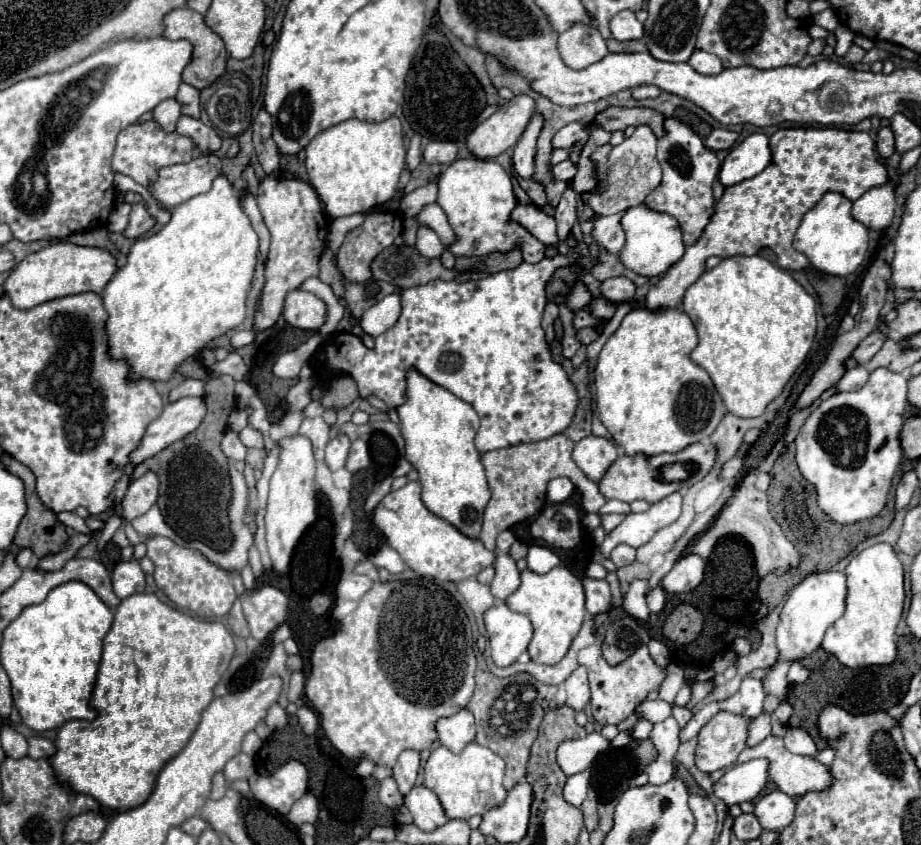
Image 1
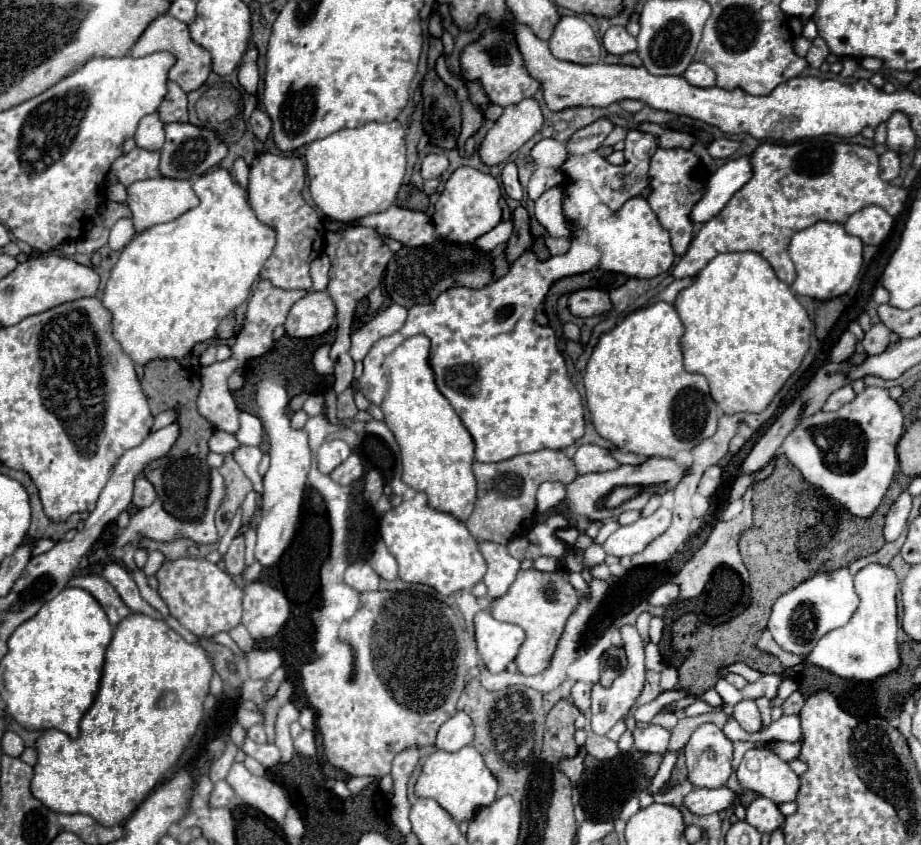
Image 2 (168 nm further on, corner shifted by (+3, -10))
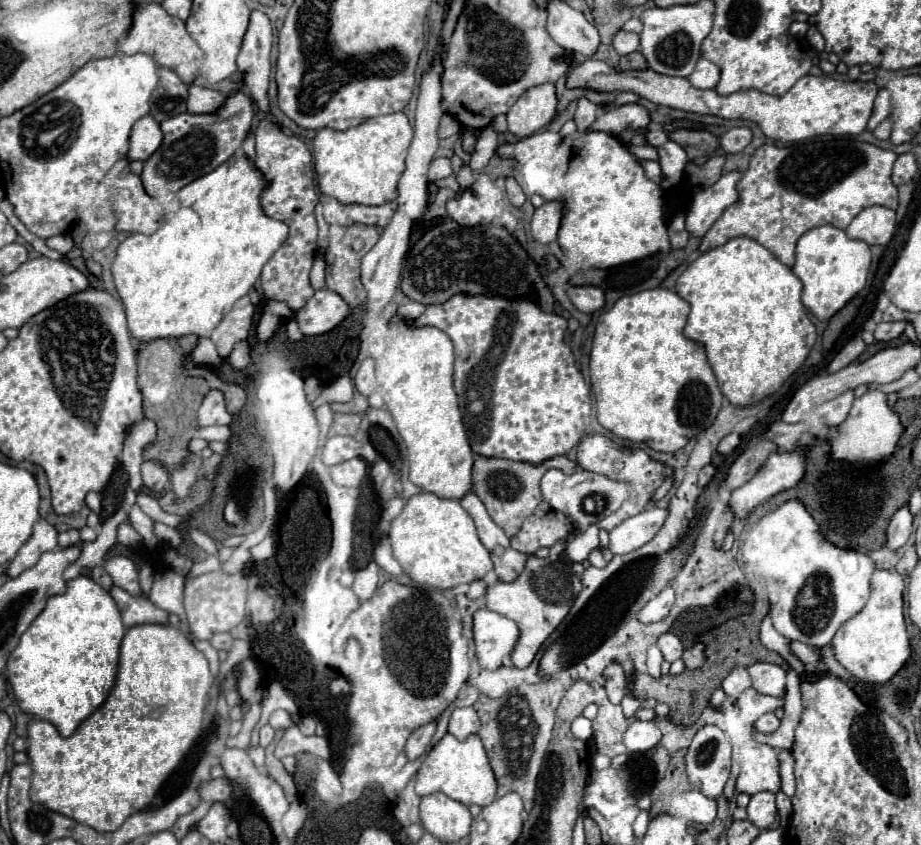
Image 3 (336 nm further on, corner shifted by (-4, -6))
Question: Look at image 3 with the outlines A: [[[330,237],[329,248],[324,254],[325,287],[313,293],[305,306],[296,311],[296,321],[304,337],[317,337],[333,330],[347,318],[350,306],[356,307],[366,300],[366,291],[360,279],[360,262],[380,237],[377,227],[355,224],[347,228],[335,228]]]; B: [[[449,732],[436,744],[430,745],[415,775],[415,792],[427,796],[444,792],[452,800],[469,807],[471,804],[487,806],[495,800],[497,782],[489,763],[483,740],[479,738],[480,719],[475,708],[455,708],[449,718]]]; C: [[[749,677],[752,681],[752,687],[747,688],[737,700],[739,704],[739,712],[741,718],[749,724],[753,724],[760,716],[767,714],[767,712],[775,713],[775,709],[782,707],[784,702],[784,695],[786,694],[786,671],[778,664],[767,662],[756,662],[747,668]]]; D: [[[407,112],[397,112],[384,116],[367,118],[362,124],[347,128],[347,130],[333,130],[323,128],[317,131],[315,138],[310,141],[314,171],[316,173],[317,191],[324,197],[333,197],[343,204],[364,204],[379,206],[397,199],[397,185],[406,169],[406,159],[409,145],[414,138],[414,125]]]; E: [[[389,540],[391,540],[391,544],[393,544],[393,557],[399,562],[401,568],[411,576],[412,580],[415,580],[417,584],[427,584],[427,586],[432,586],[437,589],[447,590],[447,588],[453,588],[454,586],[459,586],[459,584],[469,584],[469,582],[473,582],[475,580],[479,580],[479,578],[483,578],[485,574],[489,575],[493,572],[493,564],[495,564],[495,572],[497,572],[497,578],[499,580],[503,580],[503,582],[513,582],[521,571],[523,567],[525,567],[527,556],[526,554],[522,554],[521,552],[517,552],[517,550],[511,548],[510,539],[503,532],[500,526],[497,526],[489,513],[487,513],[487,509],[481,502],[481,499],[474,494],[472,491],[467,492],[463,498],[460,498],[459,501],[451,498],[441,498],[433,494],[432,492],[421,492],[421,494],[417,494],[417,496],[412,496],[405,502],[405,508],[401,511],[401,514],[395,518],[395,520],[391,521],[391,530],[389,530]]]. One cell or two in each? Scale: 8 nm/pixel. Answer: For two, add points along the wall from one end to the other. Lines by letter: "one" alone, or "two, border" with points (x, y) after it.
A: two, border (325, 287), (334, 291), (349, 306)
B: two, border (478, 729), (475, 733), (469, 734), (464, 739), (458, 739), (448, 732)
C: two, border (752, 687), (761, 693), (782, 696)
D: one
E: two, border (458, 501), (473, 520), (478, 539), (488, 551), (493, 563)

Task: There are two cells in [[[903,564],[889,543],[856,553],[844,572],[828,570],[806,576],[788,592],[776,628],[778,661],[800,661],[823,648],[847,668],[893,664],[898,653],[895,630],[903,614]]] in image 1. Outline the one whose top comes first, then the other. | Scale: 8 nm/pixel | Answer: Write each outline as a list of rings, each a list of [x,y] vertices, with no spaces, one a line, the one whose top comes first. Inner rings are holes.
[[[877,543],[856,553],[844,570],[848,588],[845,612],[827,628],[820,648],[851,669],[893,664],[898,653],[895,630],[905,599],[903,571],[889,543]]]
[[[828,570],[806,576],[800,584],[788,592],[776,628],[778,661],[800,661],[820,648],[825,632],[831,624],[843,616],[848,593],[844,572]]]

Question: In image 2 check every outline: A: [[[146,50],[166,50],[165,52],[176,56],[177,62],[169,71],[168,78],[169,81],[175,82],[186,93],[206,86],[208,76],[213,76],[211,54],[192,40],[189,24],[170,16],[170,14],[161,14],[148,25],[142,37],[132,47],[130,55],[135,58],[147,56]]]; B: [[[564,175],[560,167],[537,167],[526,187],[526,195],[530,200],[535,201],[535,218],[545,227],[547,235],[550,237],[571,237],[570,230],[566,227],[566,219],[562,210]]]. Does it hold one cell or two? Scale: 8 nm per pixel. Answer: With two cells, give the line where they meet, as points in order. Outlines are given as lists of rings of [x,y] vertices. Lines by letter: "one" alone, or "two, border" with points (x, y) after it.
A: one
B: two, border (562, 186), (560, 184), (553, 185), (544, 190), (534, 200)

